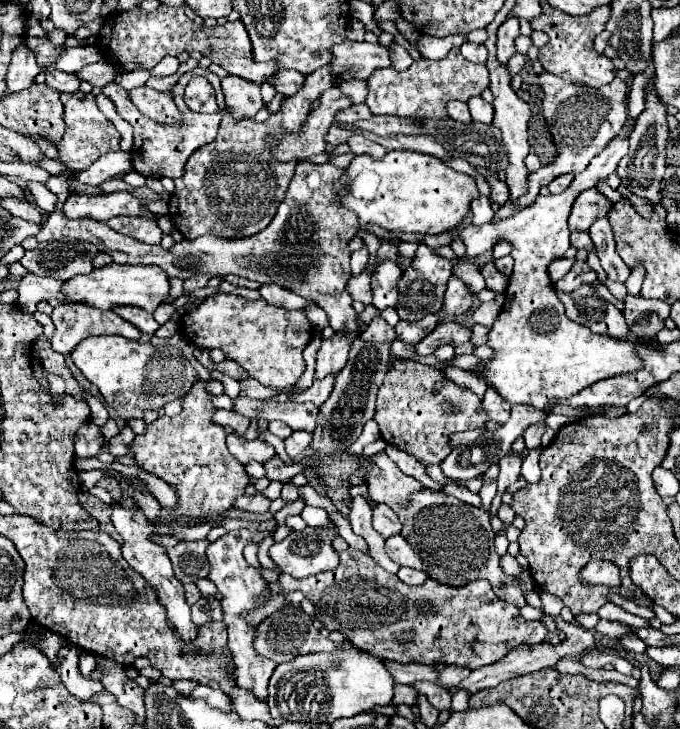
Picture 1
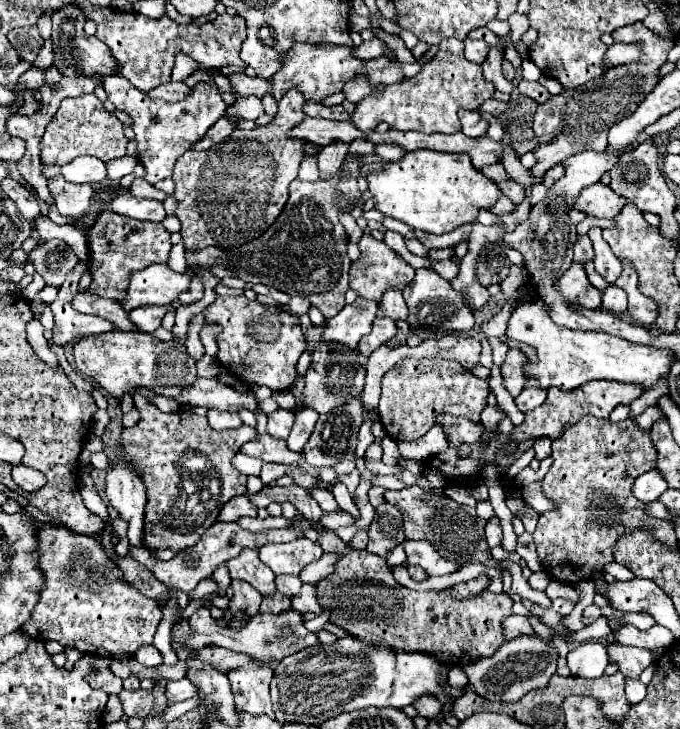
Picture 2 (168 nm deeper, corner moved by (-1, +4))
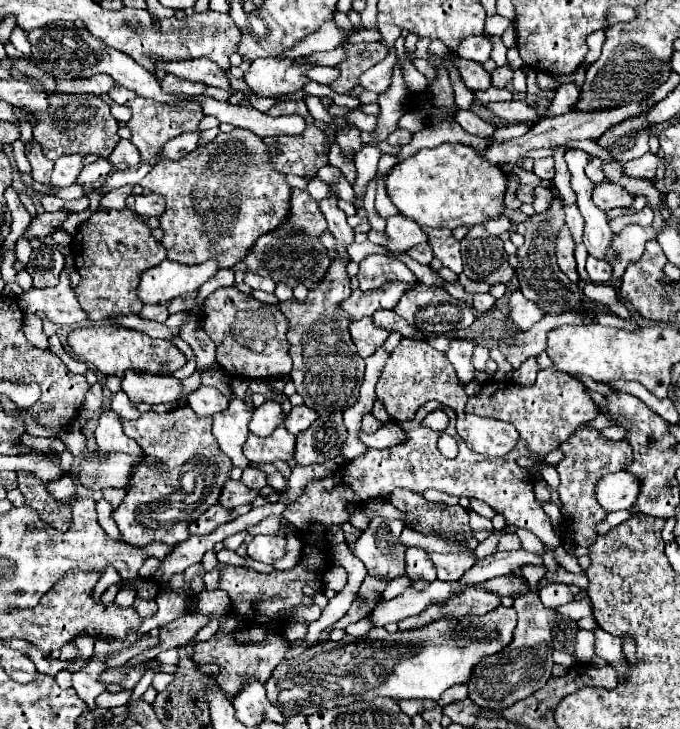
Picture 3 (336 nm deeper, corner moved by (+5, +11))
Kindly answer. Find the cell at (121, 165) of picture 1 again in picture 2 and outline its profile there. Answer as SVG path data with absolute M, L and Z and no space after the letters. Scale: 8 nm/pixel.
M78 156L76 160L62 166L62 176L68 182L100 184L106 180L106 164L92 156Z

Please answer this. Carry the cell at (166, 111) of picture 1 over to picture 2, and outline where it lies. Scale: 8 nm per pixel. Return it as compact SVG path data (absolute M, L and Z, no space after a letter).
M168 82L168 84L162 84L158 88L152 88L150 92L146 92L146 96L162 98L166 102L178 102L180 98L186 98L188 92L190 92L190 88L184 82Z

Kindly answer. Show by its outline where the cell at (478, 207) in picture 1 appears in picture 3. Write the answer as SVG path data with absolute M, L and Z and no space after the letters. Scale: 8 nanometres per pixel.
M500 217L500 219L494 219L494 221L484 223L484 227L486 227L492 235L502 235L502 233L506 233L506 231L508 231L510 221L508 221L506 217Z

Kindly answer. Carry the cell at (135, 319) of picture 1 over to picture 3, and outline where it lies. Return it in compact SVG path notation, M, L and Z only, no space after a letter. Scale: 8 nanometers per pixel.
M144 305L140 317L142 319L150 319L150 321L160 321L164 323L168 319L168 307L166 305Z

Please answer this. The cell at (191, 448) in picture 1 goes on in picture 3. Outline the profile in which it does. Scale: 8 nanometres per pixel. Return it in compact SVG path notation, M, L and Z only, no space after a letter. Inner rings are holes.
M188 405L168 411L168 413L144 413L138 421L122 421L124 431L132 437L144 453L150 453L166 465L162 477L138 471L134 477L130 493L126 493L122 505L112 511L112 519L120 529L120 539L130 545L148 545L150 541L162 541L168 545L182 543L190 537L186 525L196 521L208 507L218 501L222 485L228 481L228 471L232 469L230 457L226 457L212 435L212 417L198 417ZM188 475L188 485L182 479ZM192 489L192 491L190 491Z

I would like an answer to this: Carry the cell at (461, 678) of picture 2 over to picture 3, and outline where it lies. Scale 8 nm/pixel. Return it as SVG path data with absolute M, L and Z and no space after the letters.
M456 685L454 689L448 689L446 693L442 693L442 697L438 699L438 705L440 705L440 707L446 707L446 705L456 703L456 701L462 701L462 699L466 699L466 697L468 697L466 685Z

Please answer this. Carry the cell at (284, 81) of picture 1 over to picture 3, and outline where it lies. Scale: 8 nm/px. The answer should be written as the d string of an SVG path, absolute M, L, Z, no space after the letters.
M158 59L154 65L156 65L156 69L164 71L164 73L172 73L172 75L188 79L188 81L202 81L204 85L212 85L212 87L230 91L226 73L222 69L218 69L212 61L186 59L186 61L170 61L168 63L168 61Z

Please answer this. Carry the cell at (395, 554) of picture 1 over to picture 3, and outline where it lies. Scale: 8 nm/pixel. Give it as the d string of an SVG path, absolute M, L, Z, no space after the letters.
M430 553L434 567L438 569L438 579L442 581L458 581L462 575L476 563L470 553Z

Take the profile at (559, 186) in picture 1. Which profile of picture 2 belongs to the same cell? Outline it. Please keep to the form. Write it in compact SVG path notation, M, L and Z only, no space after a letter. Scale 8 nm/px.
M558 164L556 168L550 168L550 170L544 174L544 180L542 180L542 182L544 182L548 188L552 188L552 186L554 186L554 182L556 182L556 180L560 180L562 176L564 176L564 166L562 166L562 164Z

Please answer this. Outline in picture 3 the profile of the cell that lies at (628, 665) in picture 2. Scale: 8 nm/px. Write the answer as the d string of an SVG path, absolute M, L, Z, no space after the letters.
M584 629L576 631L574 657L580 663L590 663L590 659L594 657L594 635L592 635L592 631L584 631Z

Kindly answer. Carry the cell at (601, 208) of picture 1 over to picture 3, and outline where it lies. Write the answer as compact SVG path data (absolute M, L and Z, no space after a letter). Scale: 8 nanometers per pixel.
M600 183L594 187L594 203L598 209L608 211L616 207L630 207L634 201L634 195L628 193L622 185L618 183Z

